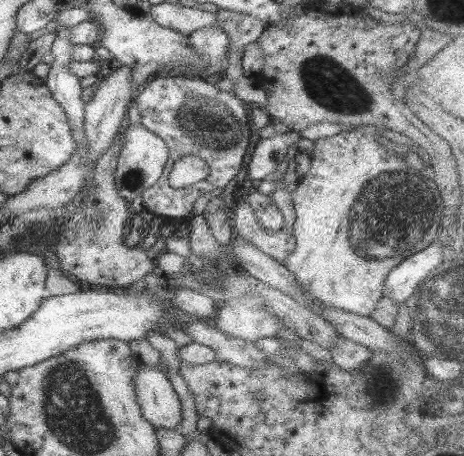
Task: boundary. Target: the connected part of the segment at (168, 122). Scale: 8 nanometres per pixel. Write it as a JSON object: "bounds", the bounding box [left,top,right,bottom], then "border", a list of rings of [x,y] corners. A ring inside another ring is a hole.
{"bounds":[131,77,250,224],"border":[[[182,77],[155,78],[131,102],[140,114],[140,125],[158,135],[168,149],[168,158],[162,177],[146,191],[143,191],[144,210],[166,219],[176,219],[176,224],[190,212],[194,201],[204,193],[217,193],[238,174],[246,147],[250,144],[250,135],[246,121],[246,104],[234,97],[230,91],[220,91],[202,80],[188,80]],[[194,155],[208,166],[209,174],[182,189],[170,189],[166,178],[172,170],[172,164],[181,156]]]}

